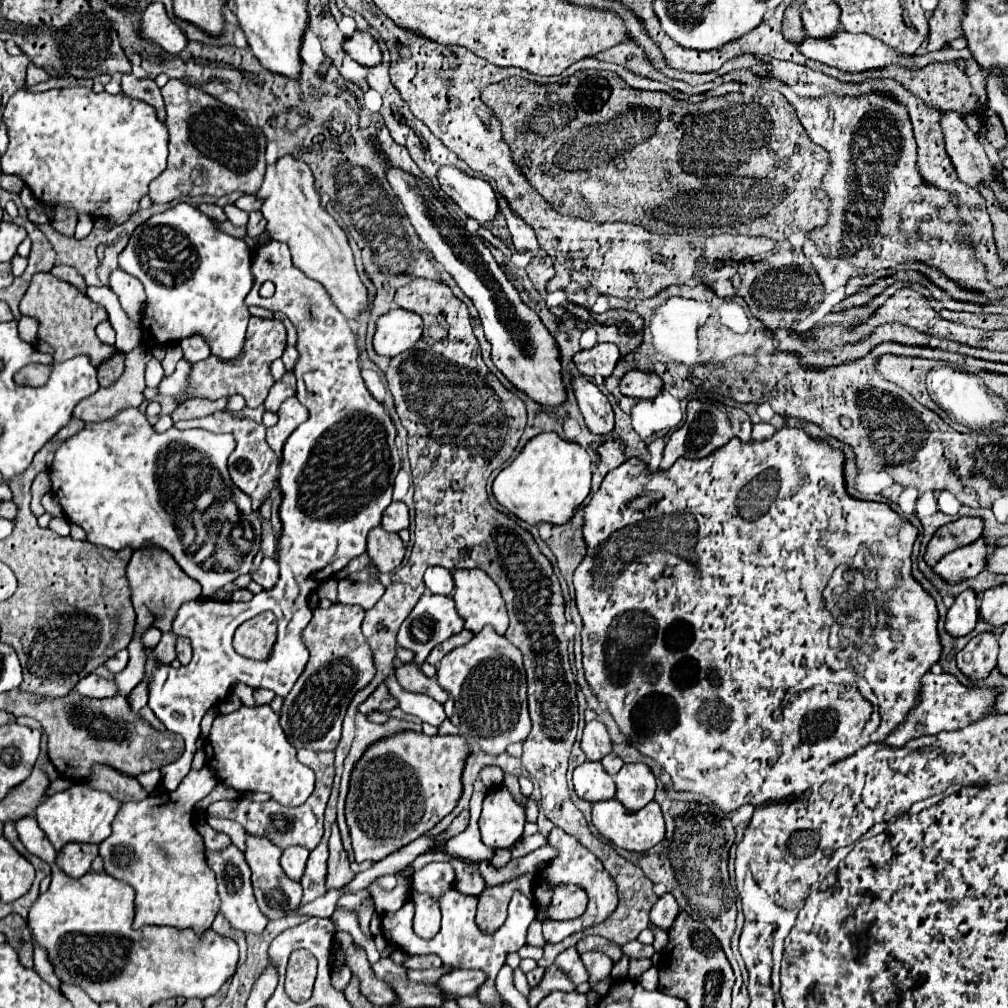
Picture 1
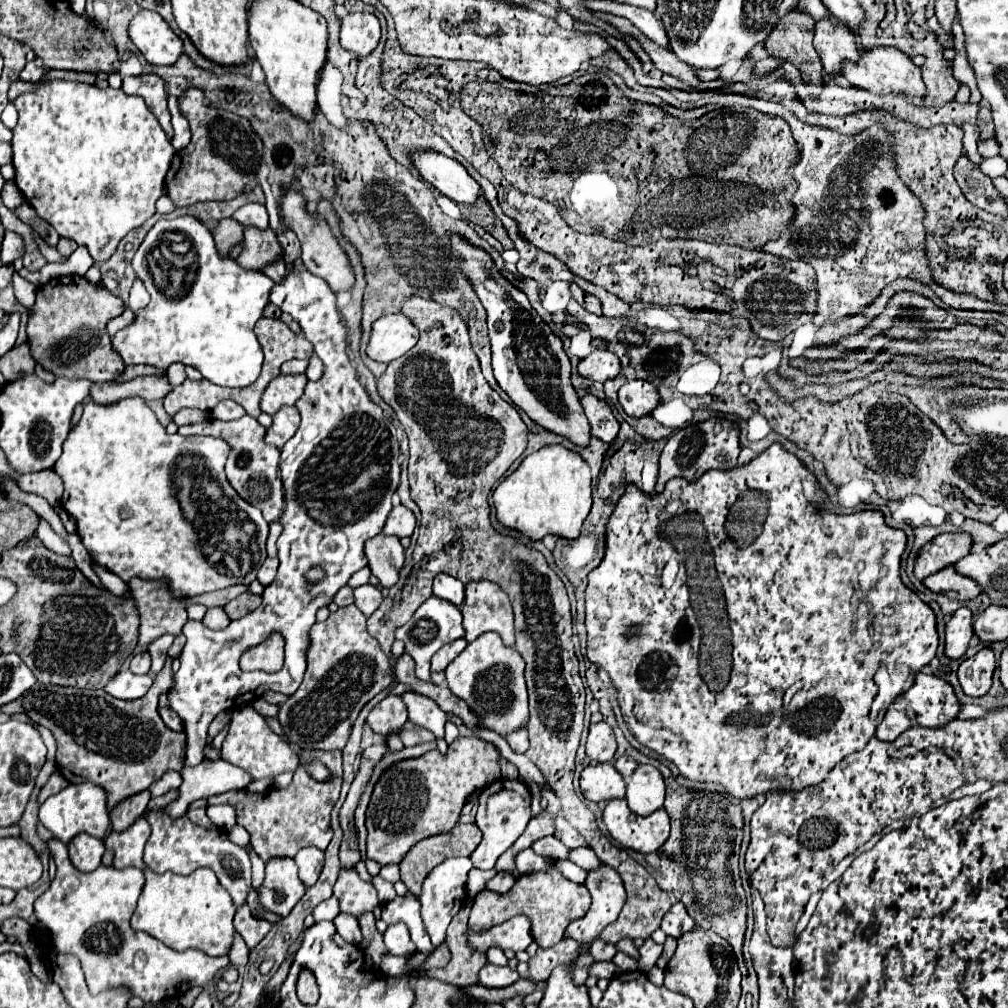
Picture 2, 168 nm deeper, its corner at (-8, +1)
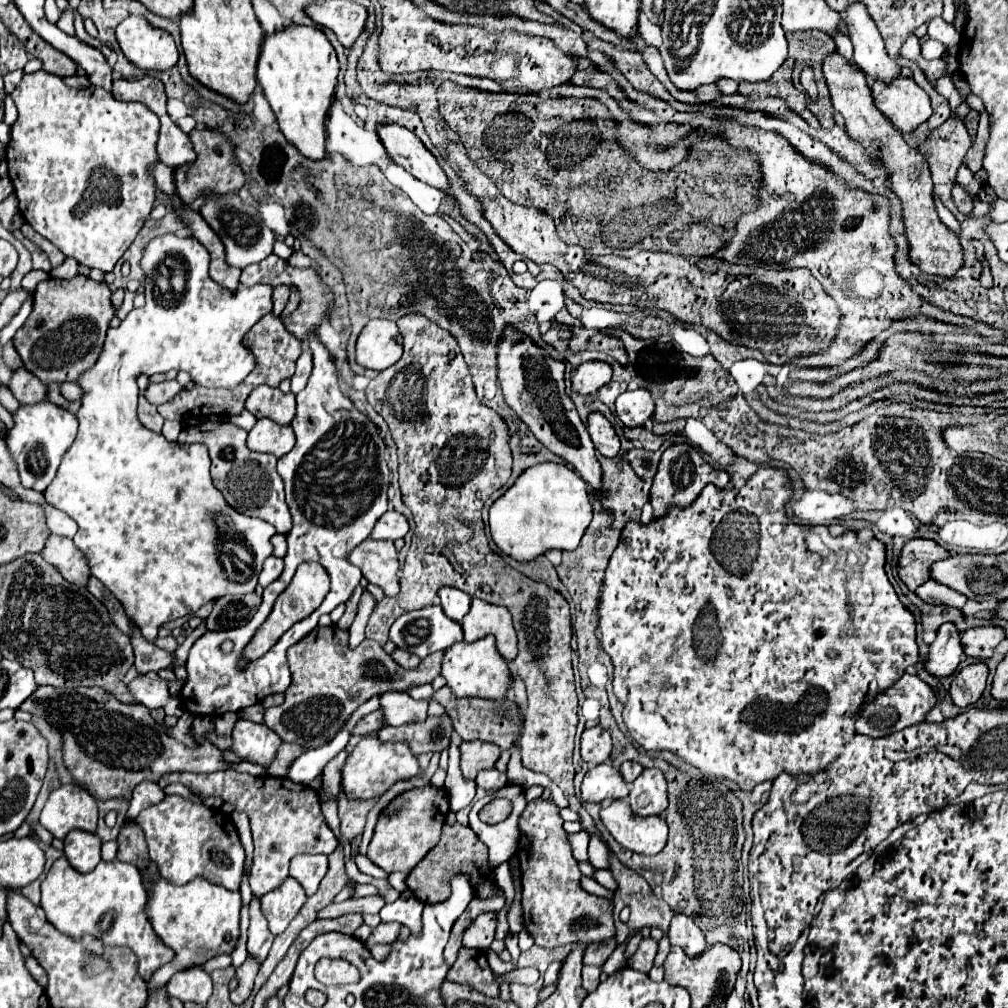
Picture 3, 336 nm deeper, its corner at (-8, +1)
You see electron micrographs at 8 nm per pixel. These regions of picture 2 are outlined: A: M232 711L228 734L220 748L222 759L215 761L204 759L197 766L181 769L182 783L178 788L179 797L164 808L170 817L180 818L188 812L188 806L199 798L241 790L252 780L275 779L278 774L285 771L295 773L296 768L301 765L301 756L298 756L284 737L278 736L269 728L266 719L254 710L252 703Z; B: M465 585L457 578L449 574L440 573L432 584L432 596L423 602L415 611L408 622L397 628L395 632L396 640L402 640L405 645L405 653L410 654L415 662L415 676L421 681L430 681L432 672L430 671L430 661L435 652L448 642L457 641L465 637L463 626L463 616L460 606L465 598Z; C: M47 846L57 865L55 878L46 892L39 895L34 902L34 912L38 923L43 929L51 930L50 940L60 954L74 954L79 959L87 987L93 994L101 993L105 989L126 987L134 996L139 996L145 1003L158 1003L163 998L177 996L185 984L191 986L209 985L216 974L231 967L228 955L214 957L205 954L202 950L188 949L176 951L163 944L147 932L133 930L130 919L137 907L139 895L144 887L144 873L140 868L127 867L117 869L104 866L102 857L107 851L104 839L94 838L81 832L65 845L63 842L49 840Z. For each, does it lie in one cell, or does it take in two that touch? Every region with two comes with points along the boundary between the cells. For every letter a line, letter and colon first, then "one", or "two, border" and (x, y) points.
A: two, border (221, 759), (244, 769), (252, 779)
B: two, border (432, 595), (448, 600), (459, 607)
C: two, border (66, 845), (70, 861), (80, 871), (91, 871), (101, 864)

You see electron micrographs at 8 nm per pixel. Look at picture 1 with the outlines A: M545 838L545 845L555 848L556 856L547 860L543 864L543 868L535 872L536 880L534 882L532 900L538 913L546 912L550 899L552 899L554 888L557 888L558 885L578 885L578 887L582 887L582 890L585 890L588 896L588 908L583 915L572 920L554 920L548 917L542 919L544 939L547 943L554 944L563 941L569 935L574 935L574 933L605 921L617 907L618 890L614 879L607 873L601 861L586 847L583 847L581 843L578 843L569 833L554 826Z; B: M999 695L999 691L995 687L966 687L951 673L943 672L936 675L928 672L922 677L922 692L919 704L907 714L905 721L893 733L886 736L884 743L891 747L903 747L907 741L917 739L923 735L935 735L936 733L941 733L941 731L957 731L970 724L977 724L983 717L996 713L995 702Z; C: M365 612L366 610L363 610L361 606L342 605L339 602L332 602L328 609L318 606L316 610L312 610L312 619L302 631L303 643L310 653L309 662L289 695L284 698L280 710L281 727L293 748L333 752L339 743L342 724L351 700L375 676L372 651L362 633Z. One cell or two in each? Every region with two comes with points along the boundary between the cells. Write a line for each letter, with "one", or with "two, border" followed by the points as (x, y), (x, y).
A: one
B: one
C: one

